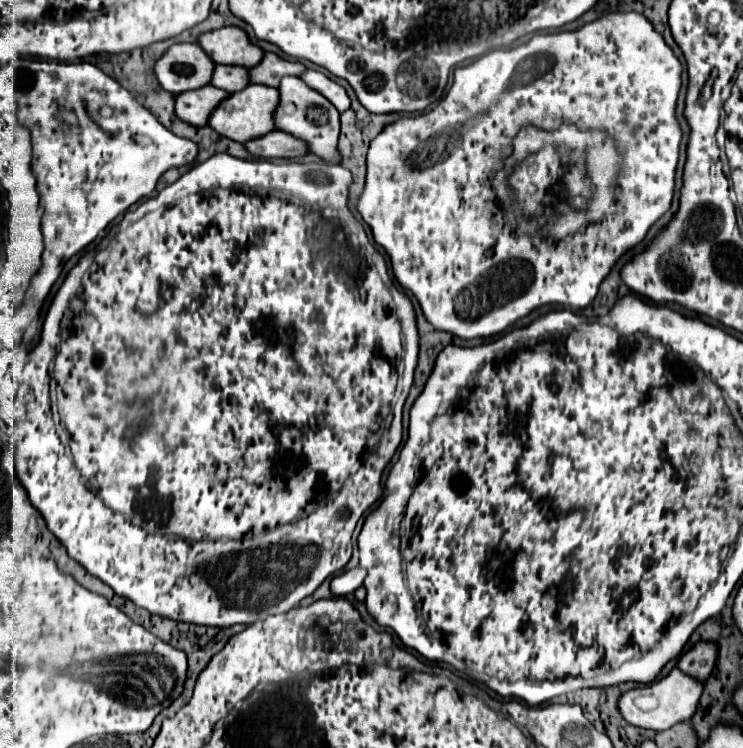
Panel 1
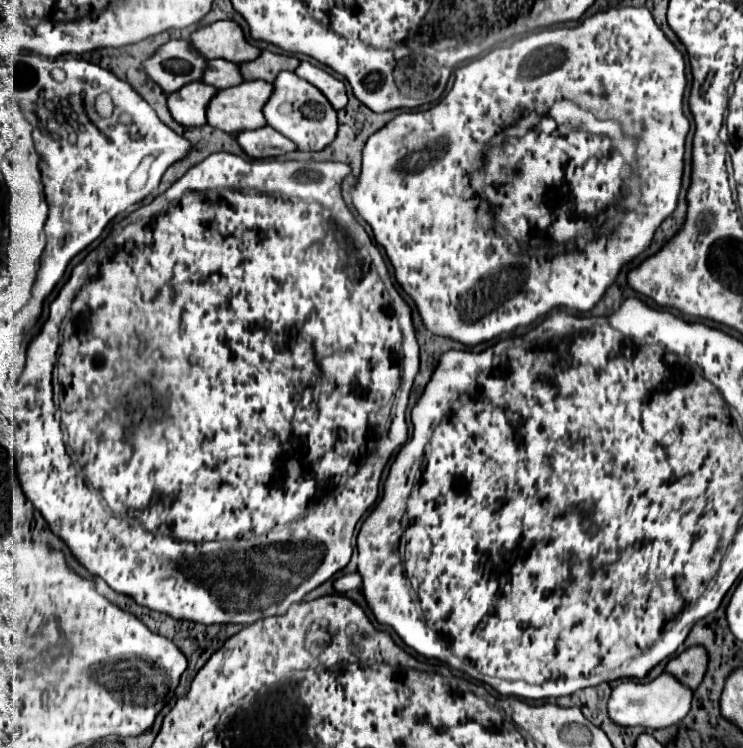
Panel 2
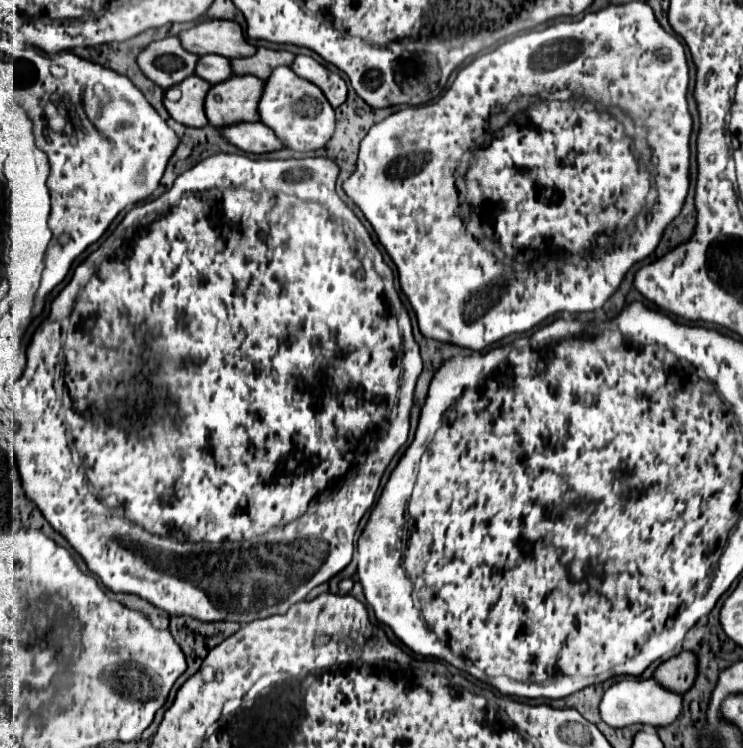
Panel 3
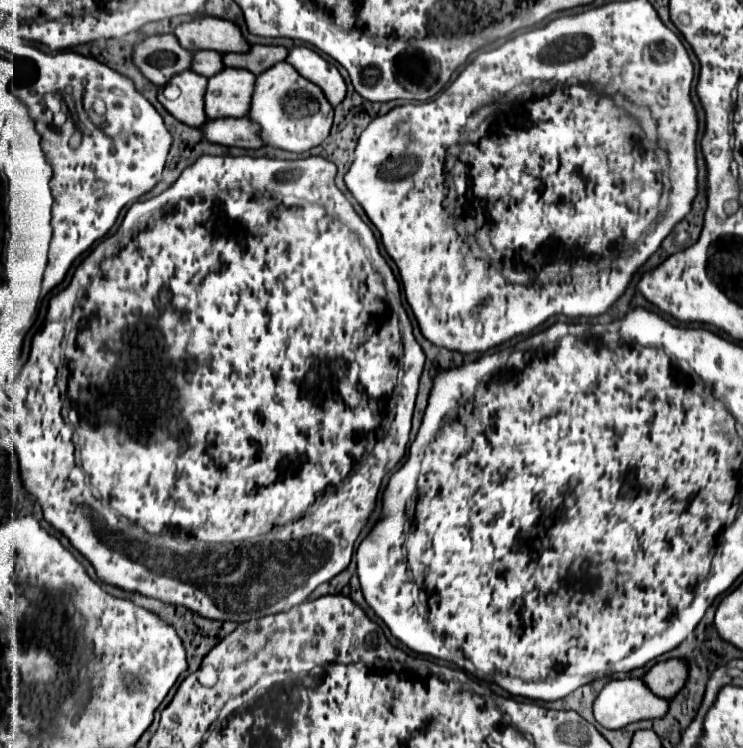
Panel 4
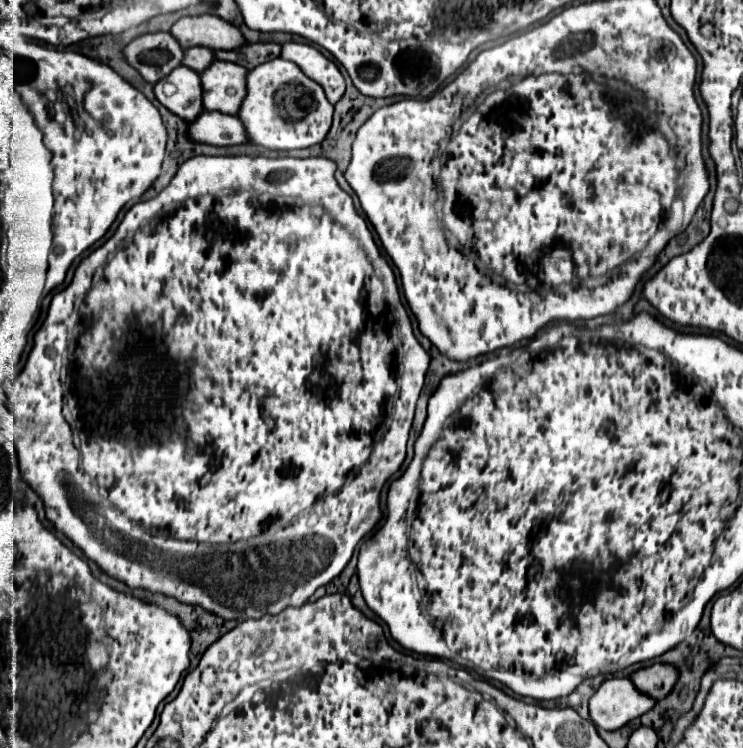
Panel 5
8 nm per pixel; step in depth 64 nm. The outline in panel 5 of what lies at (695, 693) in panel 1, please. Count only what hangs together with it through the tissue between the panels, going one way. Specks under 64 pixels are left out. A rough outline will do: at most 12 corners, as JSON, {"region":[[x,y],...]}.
{"region":[[610,678],[590,698],[590,718],[618,730],[656,700],[628,678]]}

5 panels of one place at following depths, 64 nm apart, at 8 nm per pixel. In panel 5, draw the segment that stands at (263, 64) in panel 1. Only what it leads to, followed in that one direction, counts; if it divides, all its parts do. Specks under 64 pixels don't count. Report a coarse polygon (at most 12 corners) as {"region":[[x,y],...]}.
{"region":[[274,42],[244,44],[234,50],[214,50],[218,60],[256,68],[280,54]]}

